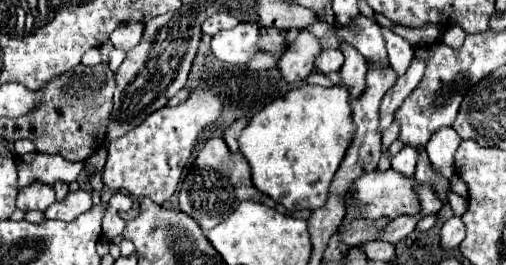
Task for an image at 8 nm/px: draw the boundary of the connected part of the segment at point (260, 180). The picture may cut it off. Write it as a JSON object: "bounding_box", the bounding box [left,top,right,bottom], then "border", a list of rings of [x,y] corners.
{"bounding_box":[238,84,354,210],"border":[[[304,84],[264,106],[264,110],[260,110],[242,130],[238,144],[242,156],[252,168],[252,182],[260,192],[268,194],[274,202],[280,202],[288,210],[316,210],[328,200],[328,186],[352,140],[352,132],[354,124],[348,90],[344,86],[324,88]]]}

